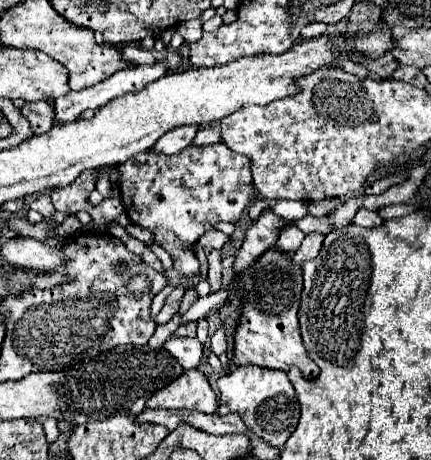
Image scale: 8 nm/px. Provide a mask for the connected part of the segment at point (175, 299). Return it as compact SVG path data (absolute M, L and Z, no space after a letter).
M179 286L177 290L173 290L173 292L166 298L163 308L161 308L161 312L157 314L157 325L167 324L173 316L175 316L175 312L179 310L181 305L181 301L183 298L183 288Z

